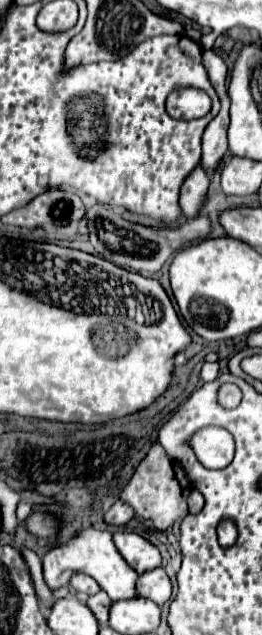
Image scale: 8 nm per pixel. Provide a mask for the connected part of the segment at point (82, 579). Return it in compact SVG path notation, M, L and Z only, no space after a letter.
M73 574L71 576L71 586L77 590L77 592L85 592L85 594L97 594L101 588L99 588L99 584L91 578L91 576L87 576L87 574Z

